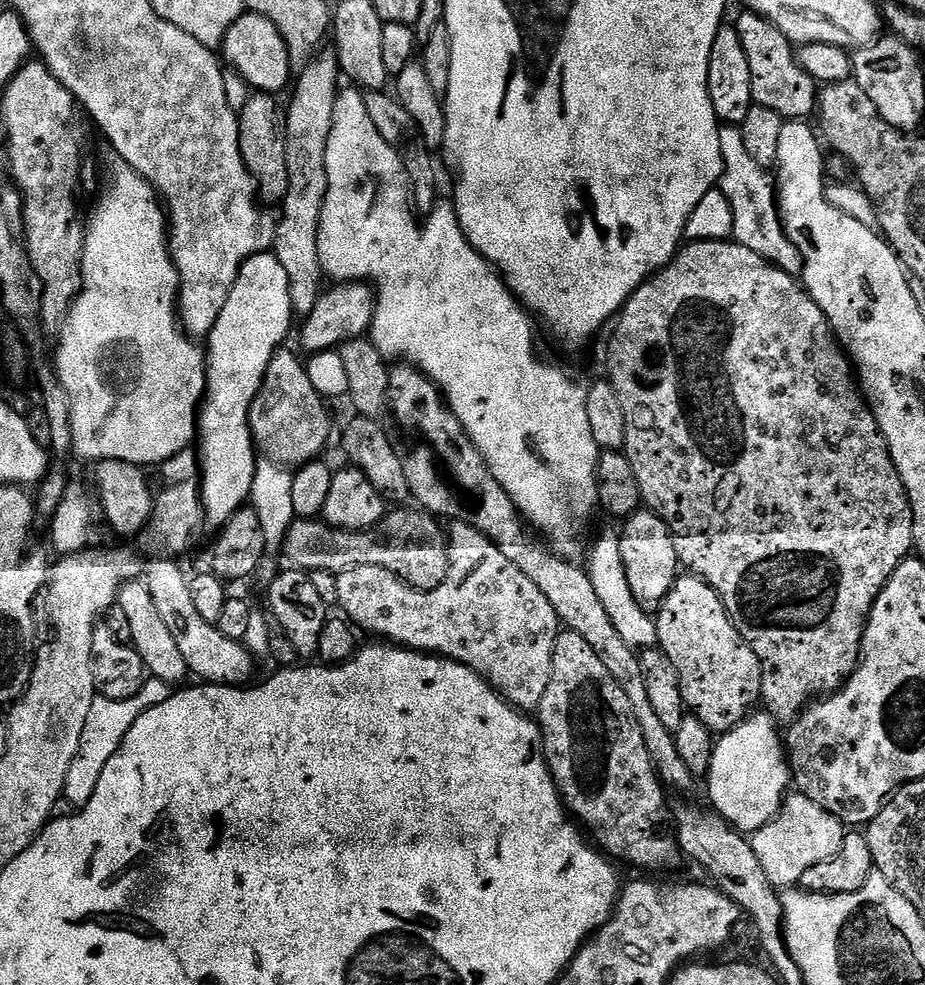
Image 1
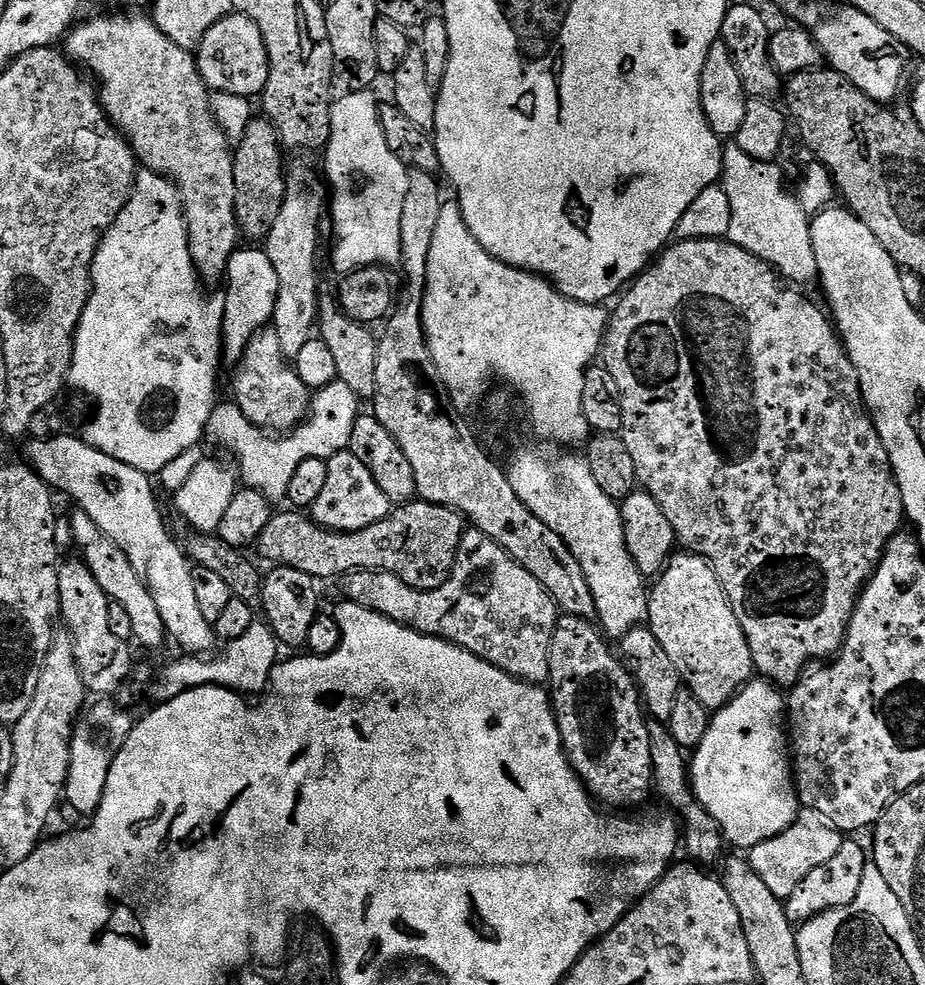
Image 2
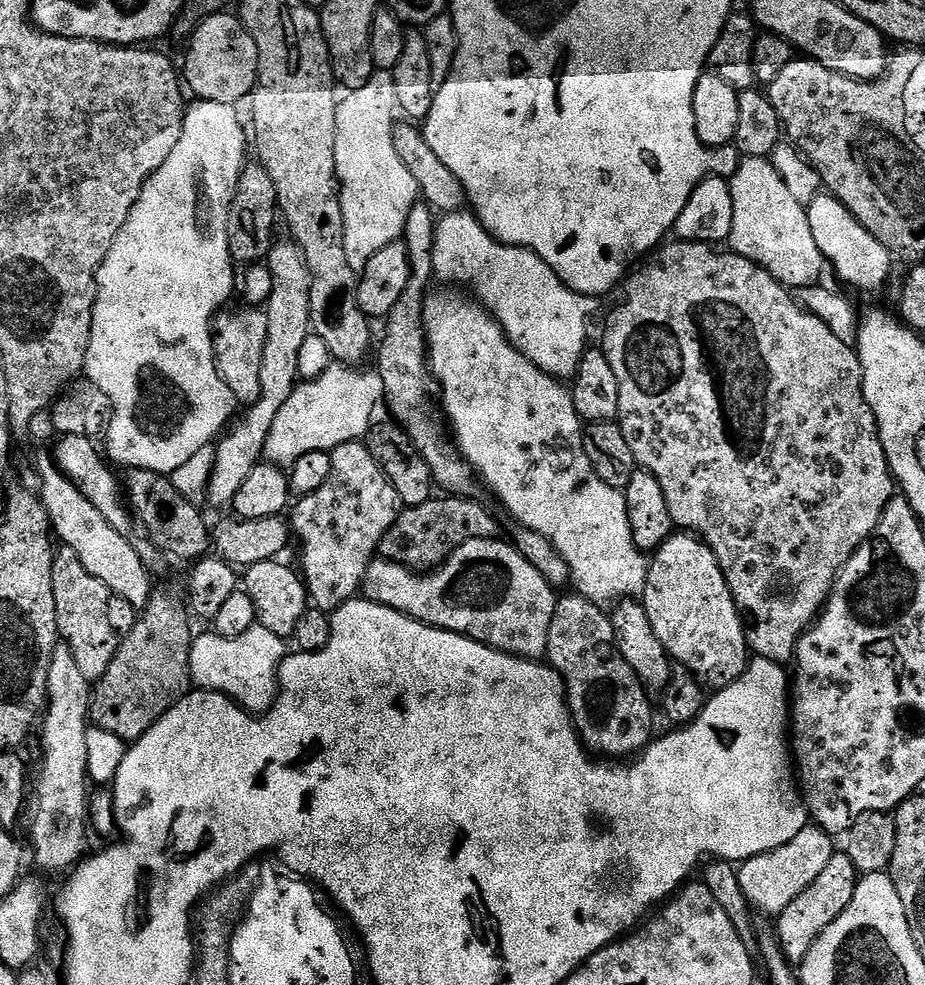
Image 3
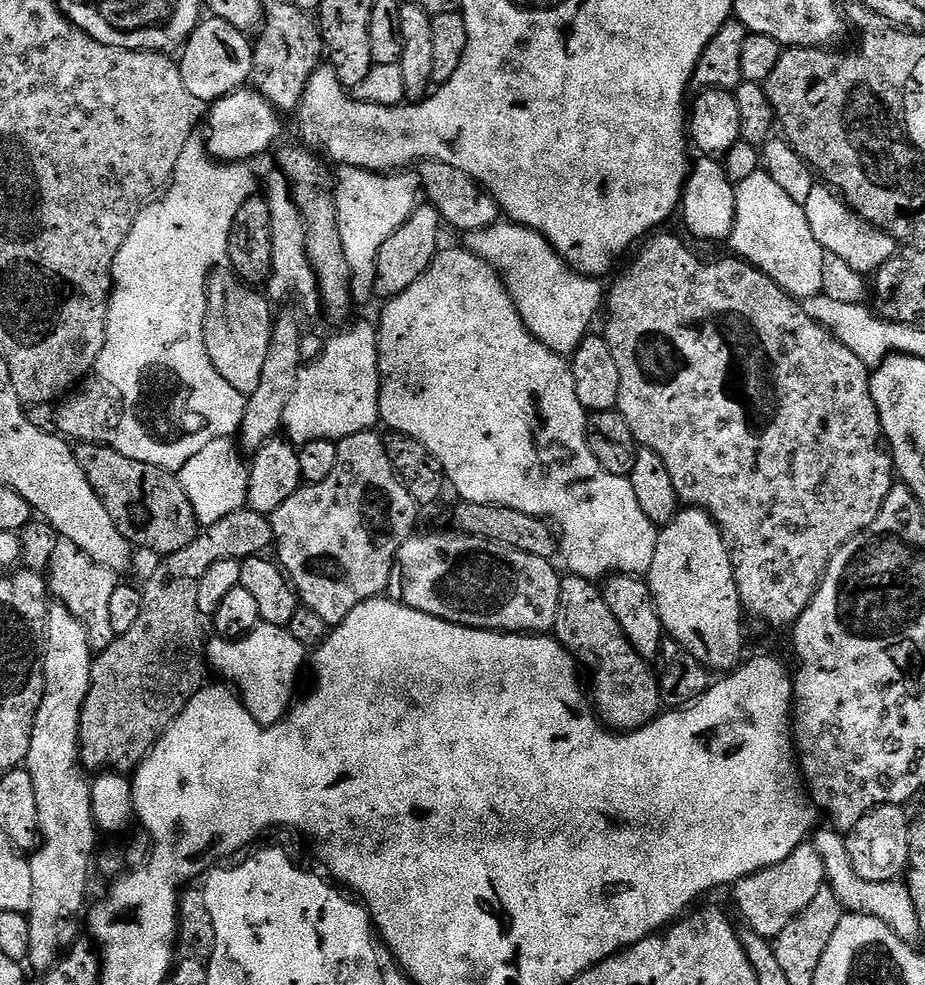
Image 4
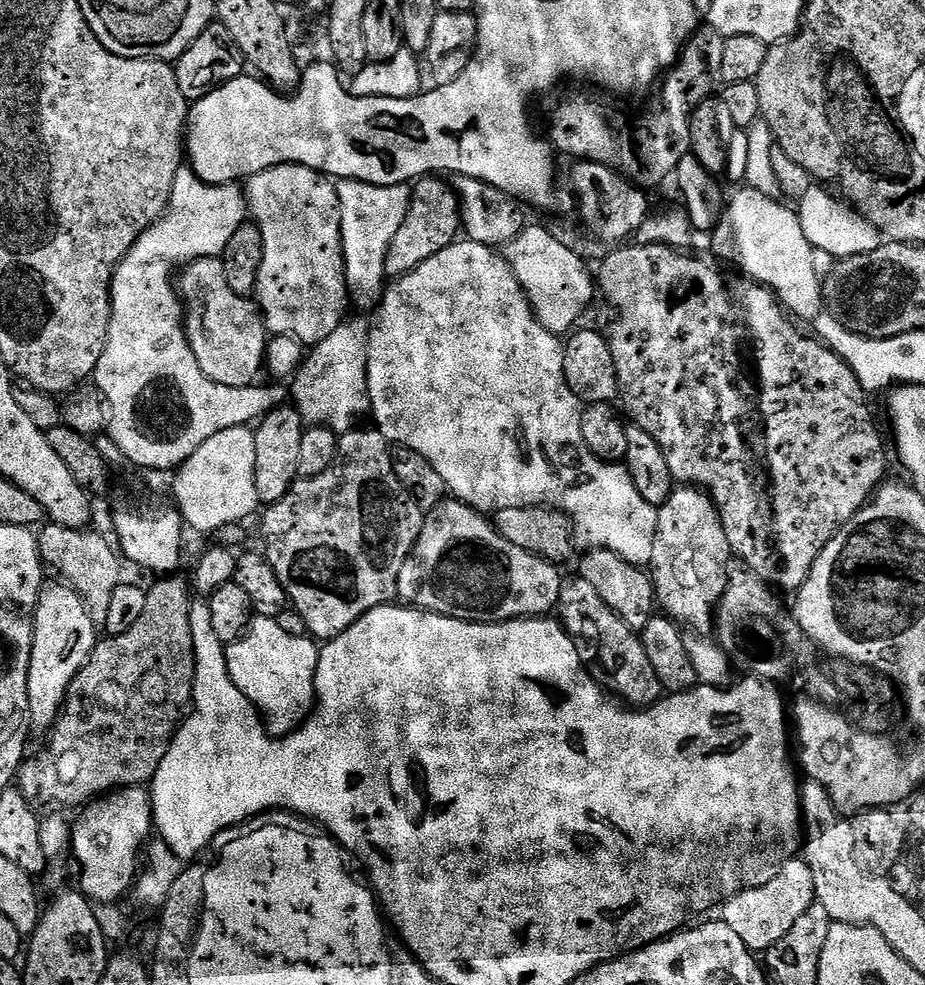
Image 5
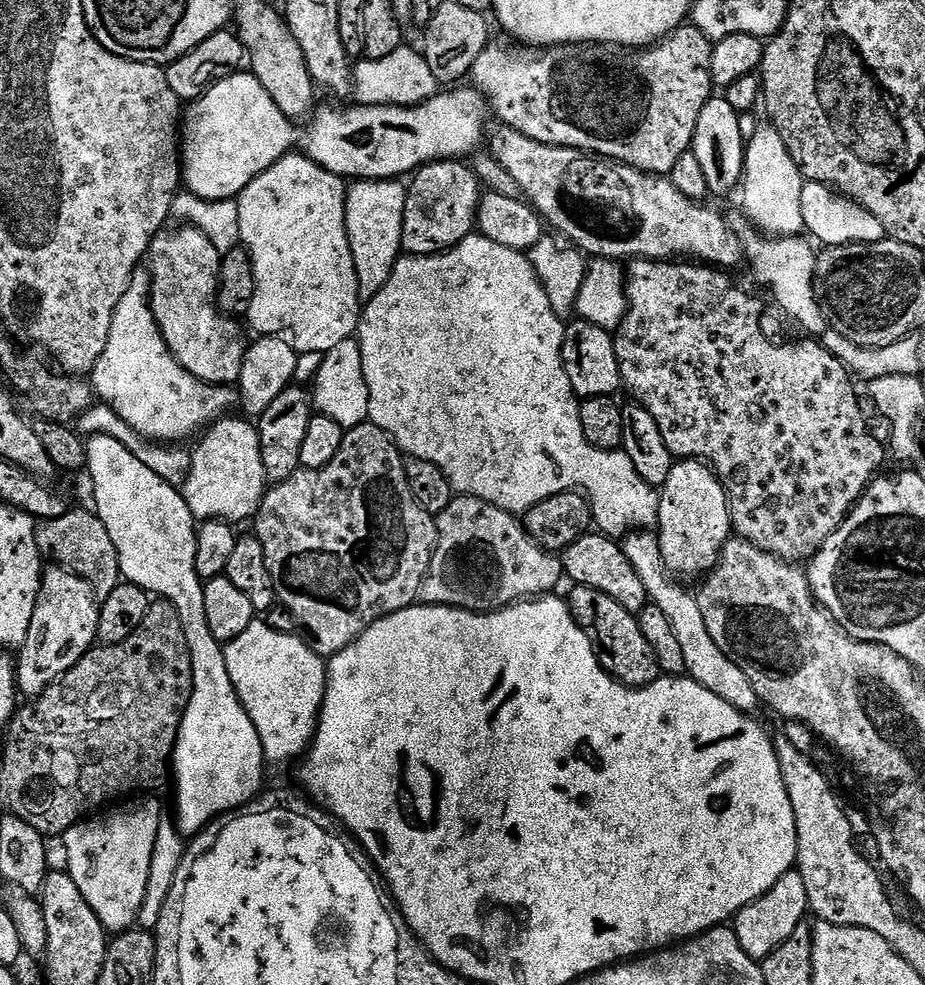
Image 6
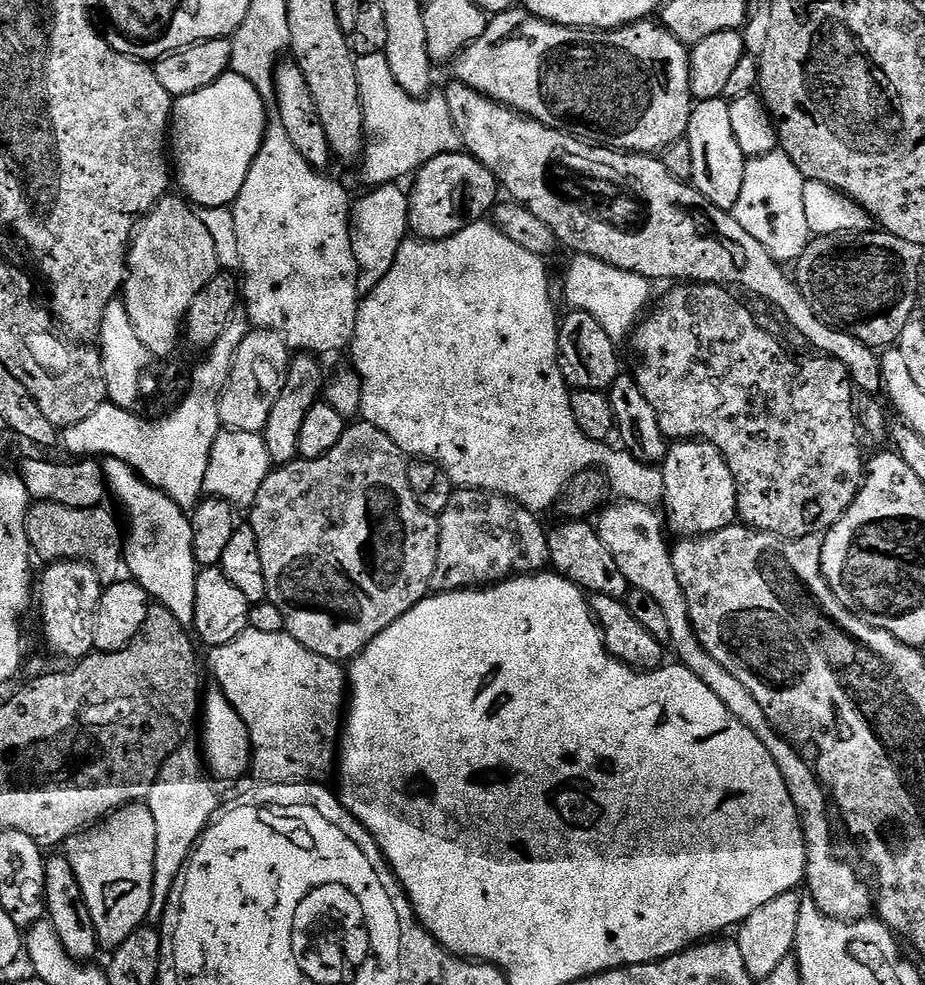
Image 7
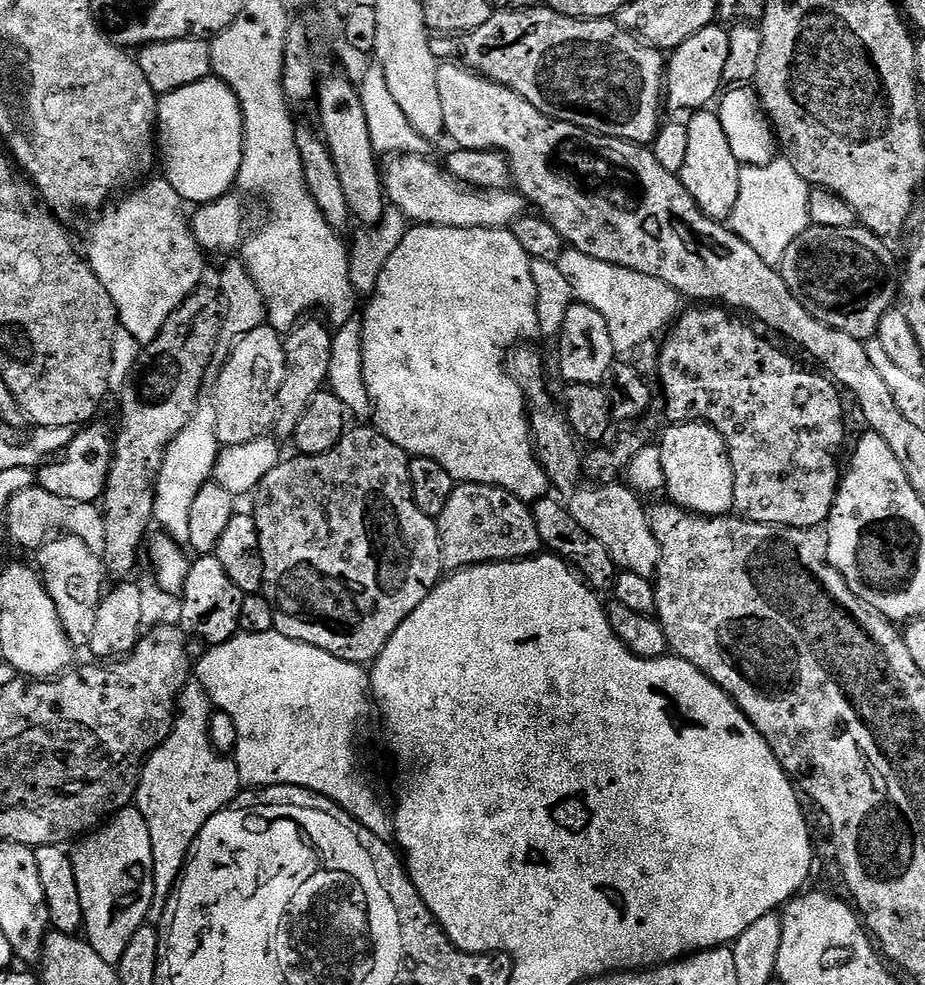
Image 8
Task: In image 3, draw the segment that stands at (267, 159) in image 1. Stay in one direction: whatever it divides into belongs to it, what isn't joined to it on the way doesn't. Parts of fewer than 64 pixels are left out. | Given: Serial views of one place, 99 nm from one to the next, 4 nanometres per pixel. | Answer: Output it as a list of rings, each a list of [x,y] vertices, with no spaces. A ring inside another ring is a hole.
[[[249,163],[244,169],[242,178],[238,178],[238,190],[234,194],[234,202],[226,217],[228,249],[237,265],[259,265],[261,262],[267,261],[274,243],[272,235],[276,232],[276,220],[278,224],[278,205],[274,182],[263,164]]]

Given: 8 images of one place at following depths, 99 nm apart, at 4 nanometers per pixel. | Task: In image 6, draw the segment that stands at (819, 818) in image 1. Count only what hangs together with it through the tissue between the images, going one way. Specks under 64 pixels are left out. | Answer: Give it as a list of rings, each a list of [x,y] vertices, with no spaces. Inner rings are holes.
[[[793,870],[782,874],[782,878],[778,878],[766,894],[762,894],[762,898],[750,902],[739,912],[734,918],[734,931],[742,950],[746,950],[752,960],[763,962],[769,954],[778,950],[778,946],[782,946],[782,942],[786,942],[786,938],[790,938],[790,934],[794,934],[797,926],[805,923],[809,912],[806,882],[802,882],[799,871]]]

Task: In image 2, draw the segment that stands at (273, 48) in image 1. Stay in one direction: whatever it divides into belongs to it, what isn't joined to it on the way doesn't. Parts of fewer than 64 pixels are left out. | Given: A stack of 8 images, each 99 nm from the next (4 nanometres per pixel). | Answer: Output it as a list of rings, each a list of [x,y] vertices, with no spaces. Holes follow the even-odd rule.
[[[237,11],[223,16],[218,22],[214,22],[214,26],[210,26],[210,30],[206,30],[194,55],[200,77],[213,93],[259,97],[270,78],[270,58],[266,52],[262,30],[258,30],[258,26],[250,22],[250,18]]]

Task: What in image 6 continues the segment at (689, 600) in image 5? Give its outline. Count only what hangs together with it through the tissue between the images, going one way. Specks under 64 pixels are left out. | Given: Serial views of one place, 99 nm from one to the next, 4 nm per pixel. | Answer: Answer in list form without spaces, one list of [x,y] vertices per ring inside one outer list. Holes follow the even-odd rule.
[[[685,459],[673,463],[670,478],[666,478],[660,492],[658,535],[668,571],[681,581],[699,581],[719,564],[720,551],[733,535],[732,515],[728,509],[728,492],[707,464]]]

